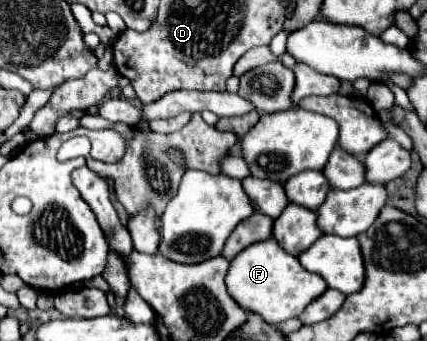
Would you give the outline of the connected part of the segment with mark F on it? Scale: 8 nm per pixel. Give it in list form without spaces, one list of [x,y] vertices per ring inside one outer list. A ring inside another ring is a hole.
[[[273,237],[243,249],[231,261],[231,269],[227,273],[225,283],[231,297],[243,309],[263,315],[263,319],[273,325],[279,325],[291,317],[299,317],[305,307],[319,295],[323,295],[327,289],[327,283],[321,275],[303,269],[299,259],[281,249],[281,245]]]

